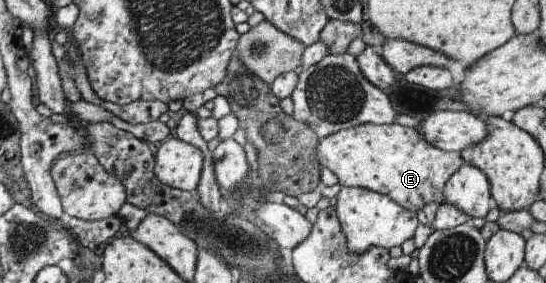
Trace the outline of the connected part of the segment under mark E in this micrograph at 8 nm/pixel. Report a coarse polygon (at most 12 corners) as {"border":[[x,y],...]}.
{"border":[[361,124],[320,139],[341,186],[415,214],[444,204],[463,160],[416,128]]}

